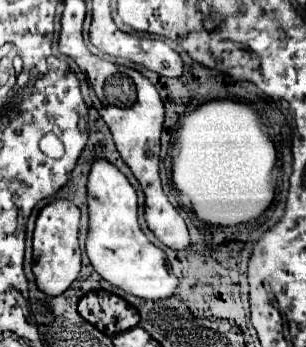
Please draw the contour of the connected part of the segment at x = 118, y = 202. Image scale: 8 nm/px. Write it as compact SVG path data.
M99 158L91 166L87 192L89 236L85 248L95 272L113 286L143 300L173 296L177 278L167 268L165 252L151 244L137 224L137 194L129 180L111 162Z

